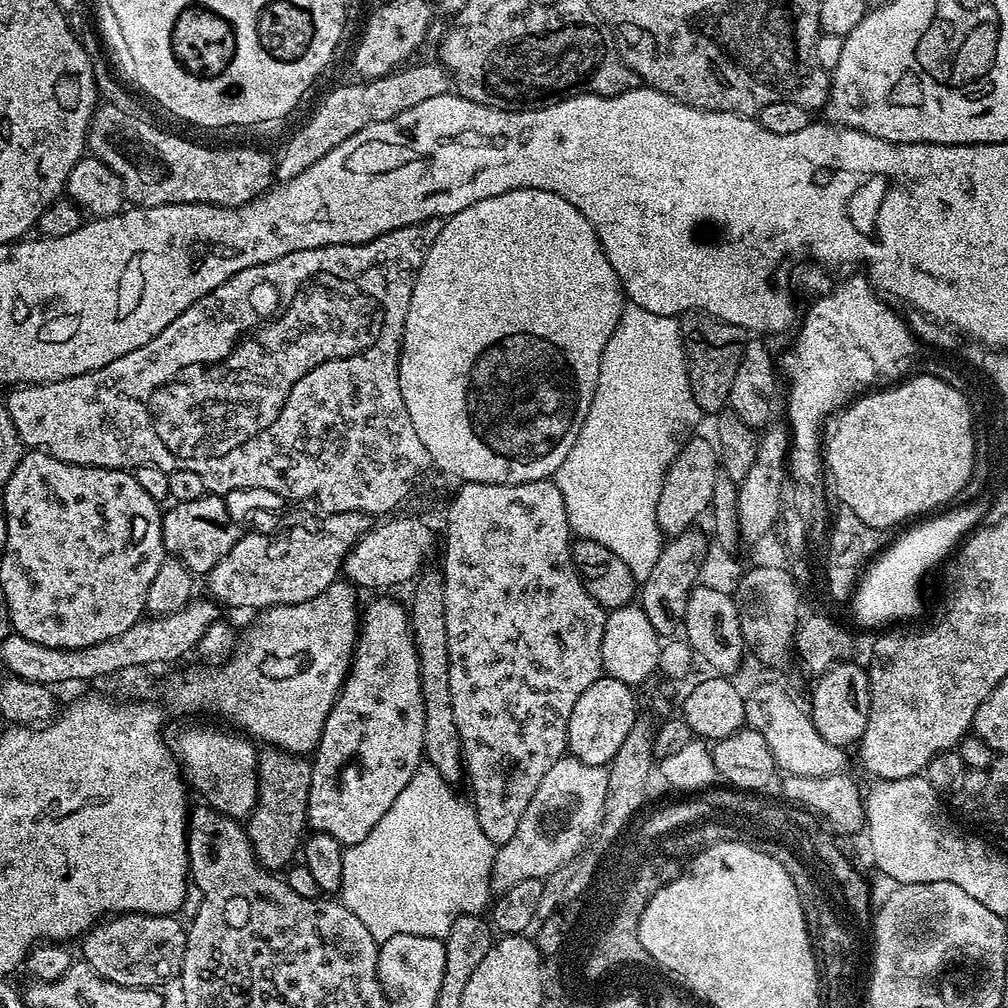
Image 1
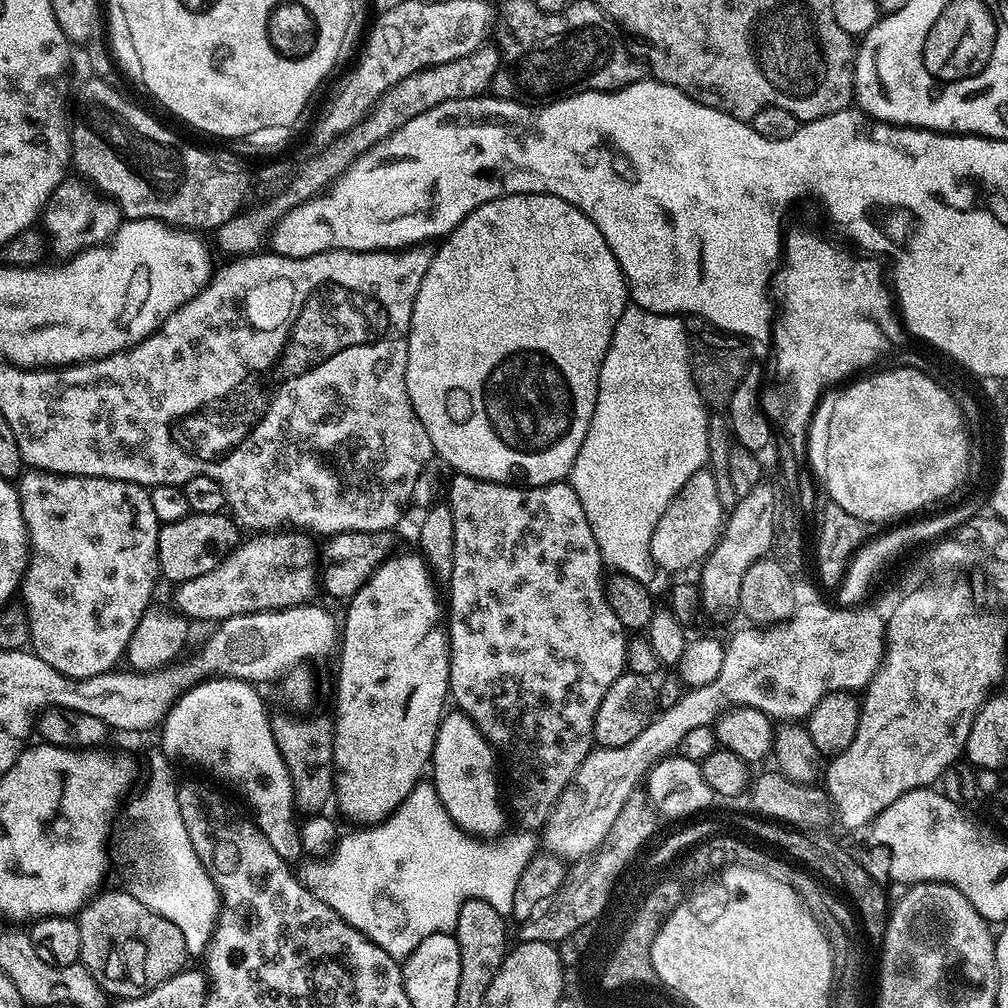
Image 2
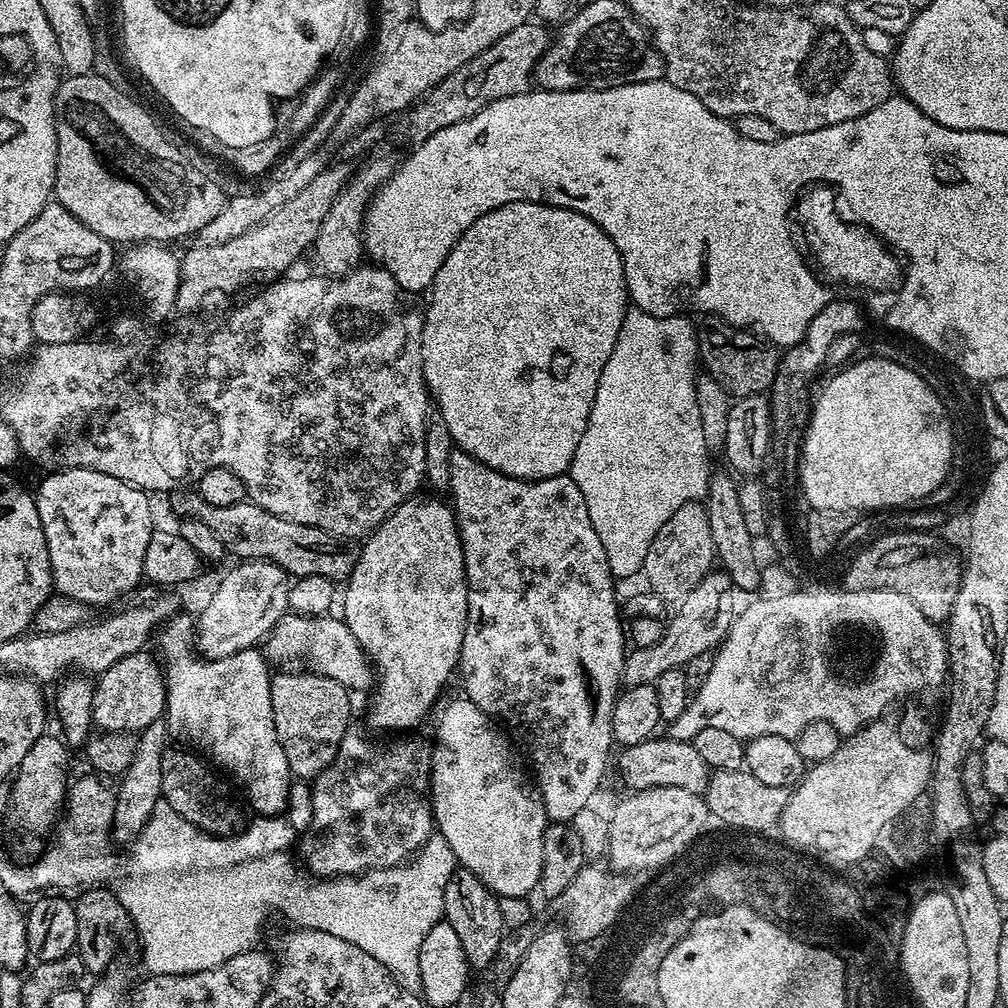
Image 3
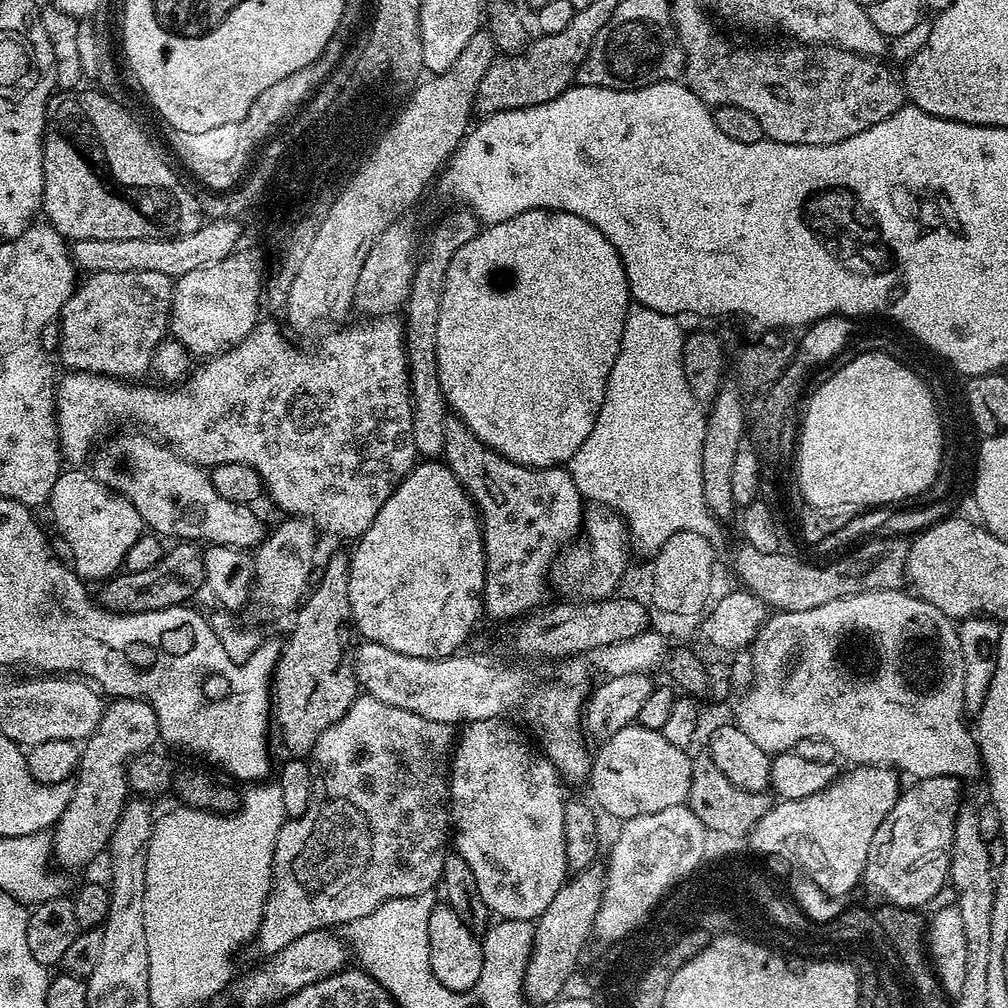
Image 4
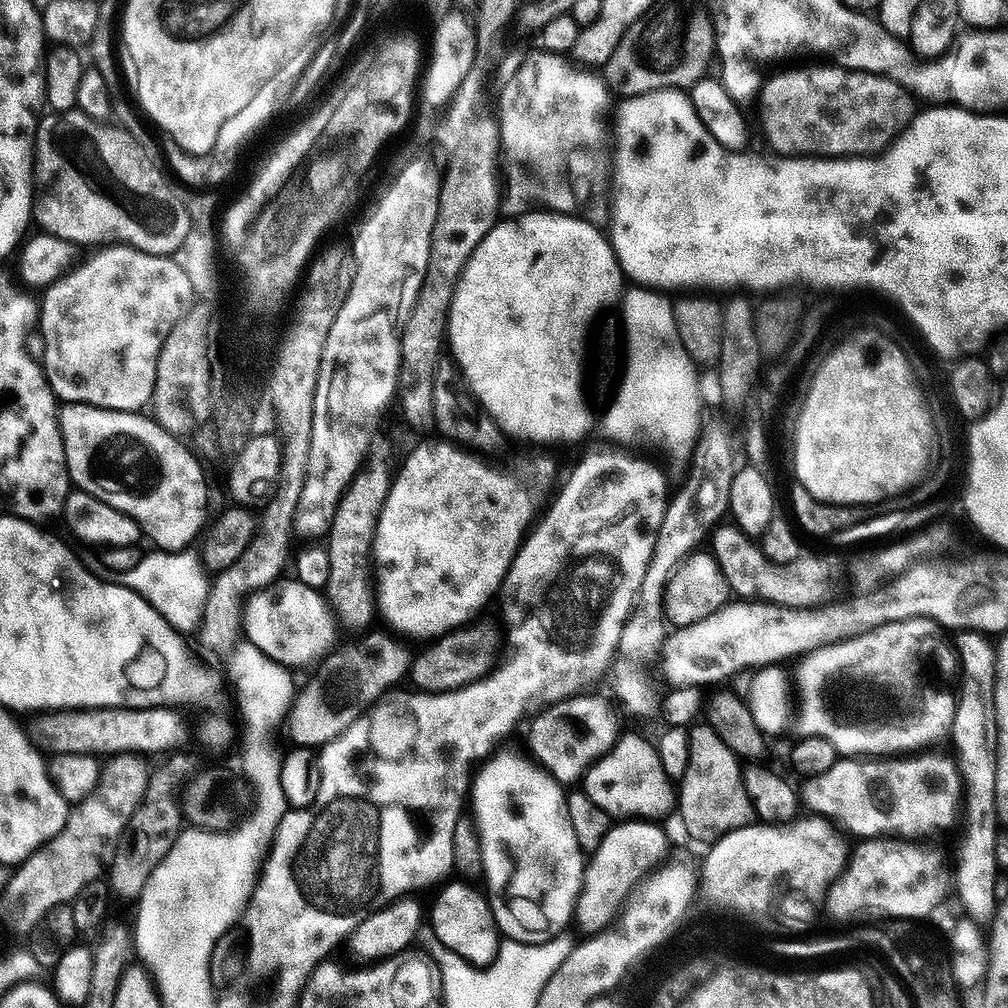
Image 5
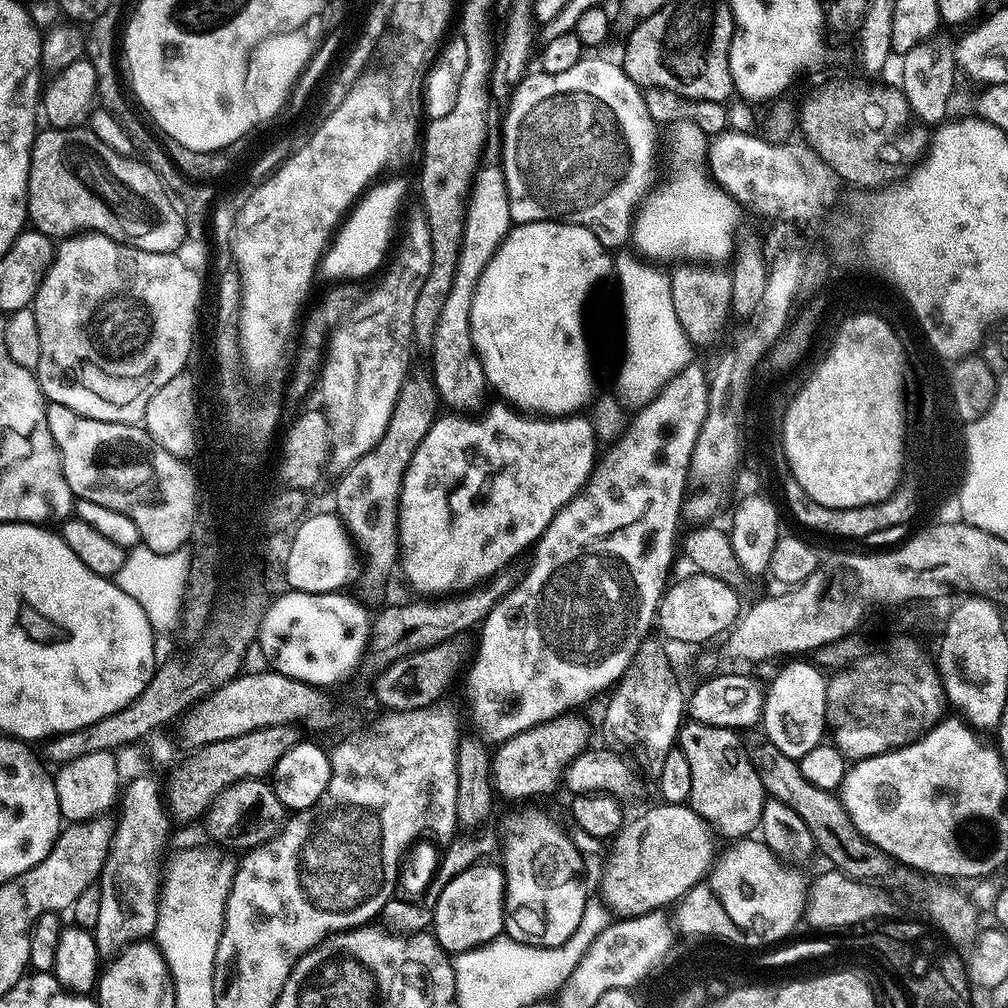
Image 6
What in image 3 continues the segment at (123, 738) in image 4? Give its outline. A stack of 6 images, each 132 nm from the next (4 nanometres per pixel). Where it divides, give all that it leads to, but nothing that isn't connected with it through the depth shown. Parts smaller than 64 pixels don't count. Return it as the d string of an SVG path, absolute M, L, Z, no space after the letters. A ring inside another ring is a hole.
M151 651L135 652L99 673L92 690L92 723L101 732L129 732L139 734L155 720L165 715L168 703L166 672L161 661L151 656Z

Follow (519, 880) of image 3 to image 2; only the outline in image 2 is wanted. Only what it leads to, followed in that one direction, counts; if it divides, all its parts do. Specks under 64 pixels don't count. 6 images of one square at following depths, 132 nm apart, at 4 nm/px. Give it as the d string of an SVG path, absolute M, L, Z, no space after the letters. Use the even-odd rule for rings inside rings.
M445 711L444 717L440 719L432 751L430 782L436 788L438 798L452 822L473 838L492 838L488 836L496 836L504 828L504 808L500 805L500 784L496 781L496 760L498 764L497 753L488 739L480 733L476 723L465 712Z

